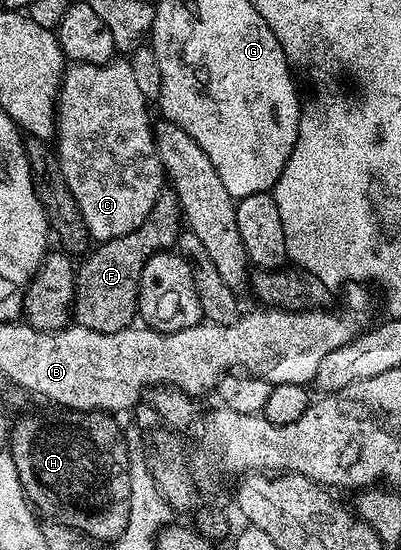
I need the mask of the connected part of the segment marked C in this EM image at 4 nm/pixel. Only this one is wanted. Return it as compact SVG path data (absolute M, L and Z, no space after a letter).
M128 60L104 65L76 62L62 74L56 97L56 157L90 238L96 242L136 230L163 192L165 174L148 108Z

